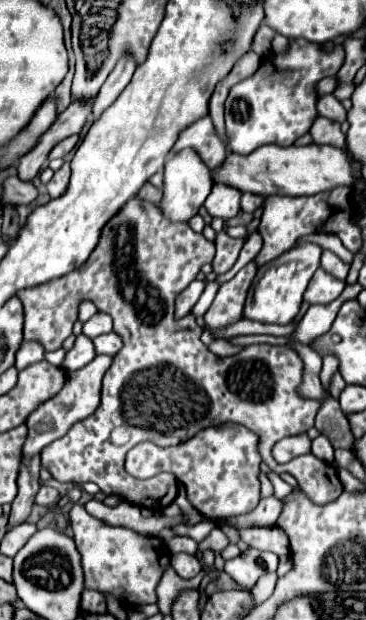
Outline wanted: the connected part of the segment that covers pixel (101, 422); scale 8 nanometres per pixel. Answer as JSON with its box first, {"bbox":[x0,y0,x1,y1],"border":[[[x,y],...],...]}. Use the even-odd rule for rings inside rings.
{"bbox":[17,198,343,510],"border":[[[133,198],[123,204],[123,208],[103,226],[99,244],[87,258],[83,266],[77,270],[49,280],[45,284],[25,288],[17,292],[17,298],[23,302],[25,308],[25,326],[23,326],[23,336],[25,340],[35,340],[45,346],[45,350],[51,348],[61,348],[63,340],[71,336],[71,326],[77,320],[77,304],[81,300],[91,300],[99,312],[107,312],[113,316],[115,322],[115,332],[123,338],[123,348],[117,352],[113,358],[111,368],[103,376],[103,388],[101,388],[101,402],[99,408],[85,420],[77,422],[71,426],[71,430],[49,444],[41,451],[41,466],[51,472],[51,476],[59,482],[73,482],[73,484],[85,484],[85,482],[95,482],[101,492],[105,494],[115,494],[121,496],[123,500],[135,504],[135,506],[145,506],[151,510],[163,510],[169,506],[175,496],[177,496],[177,480],[173,474],[159,474],[147,480],[137,480],[129,476],[123,468],[127,452],[137,446],[139,442],[153,442],[157,446],[173,446],[189,440],[195,436],[199,430],[217,426],[223,422],[235,422],[259,436],[259,454],[263,462],[277,474],[289,472],[295,480],[299,490],[311,498],[315,504],[329,504],[339,498],[343,486],[339,482],[337,470],[315,458],[313,454],[303,454],[297,456],[295,460],[287,464],[277,464],[271,456],[271,448],[277,440],[293,434],[307,432],[313,426],[315,414],[321,408],[319,400],[303,400],[297,396],[295,388],[301,384],[303,376],[303,362],[299,354],[291,346],[272,346],[269,344],[253,344],[245,346],[237,356],[231,358],[219,358],[207,350],[207,346],[199,340],[201,328],[197,326],[193,314],[175,320],[173,318],[173,300],[175,296],[193,282],[201,270],[203,264],[213,260],[213,272],[223,274],[227,272],[243,246],[243,238],[229,238],[225,232],[217,234],[215,248],[217,254],[213,258],[213,242],[205,240],[203,234],[197,234],[189,228],[189,224],[167,224],[163,220],[159,206],[149,204],[145,200]],[[115,426],[125,426],[131,432],[131,438],[123,446],[111,444],[109,432]]]}

